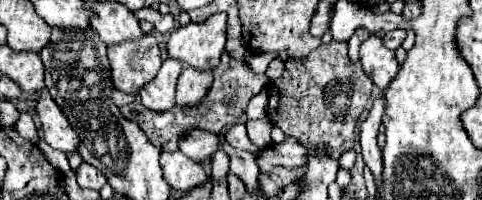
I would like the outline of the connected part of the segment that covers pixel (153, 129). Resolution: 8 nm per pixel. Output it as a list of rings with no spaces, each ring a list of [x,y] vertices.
[[[223,52],[219,64],[213,68],[213,86],[209,88],[207,96],[197,106],[189,106],[189,108],[175,106],[165,112],[153,112],[149,108],[143,108],[141,102],[133,102],[133,104],[129,104],[129,120],[135,120],[141,126],[141,130],[147,134],[149,142],[153,146],[157,146],[159,150],[171,140],[173,140],[173,150],[177,150],[179,138],[193,128],[203,128],[203,130],[209,130],[215,134],[223,134],[227,128],[237,124],[237,120],[245,112],[249,100],[253,96],[257,96],[265,88],[267,82],[269,82],[267,74],[255,74],[253,68],[245,60],[237,60],[237,58],[229,56],[227,52]]]

